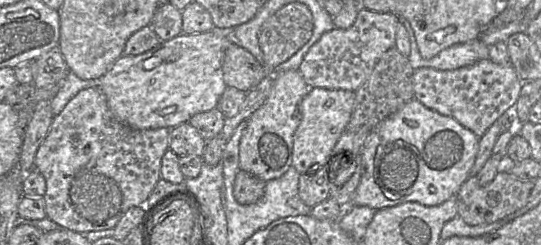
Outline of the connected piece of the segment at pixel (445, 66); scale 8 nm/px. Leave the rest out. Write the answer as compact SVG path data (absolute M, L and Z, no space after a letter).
M400 18L400 24L403 24L409 36L410 55L408 59L414 69L430 67L438 70L454 70L472 65L483 59L489 59L489 46L480 38L452 45L431 59L424 59L419 52L414 31L409 21Z

